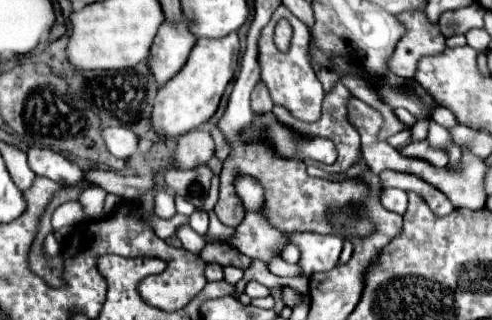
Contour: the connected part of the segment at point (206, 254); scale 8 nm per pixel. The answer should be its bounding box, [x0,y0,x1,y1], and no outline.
[200,245,250,269]

